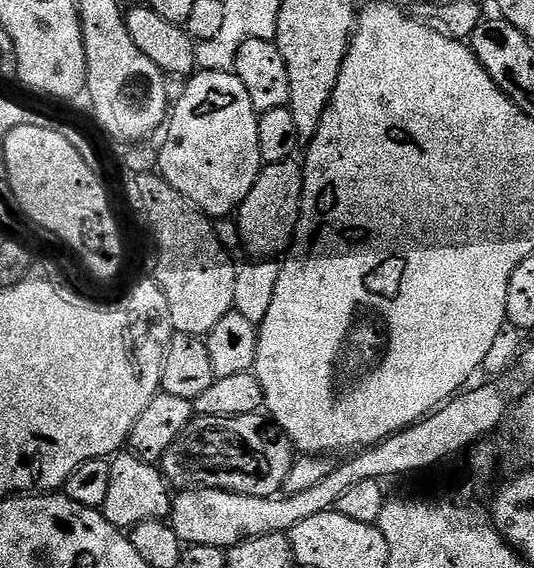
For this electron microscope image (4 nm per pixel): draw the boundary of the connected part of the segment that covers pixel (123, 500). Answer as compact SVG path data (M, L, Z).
M130 452L114 455L110 463L109 492L105 495L105 504L101 507L102 516L105 520L109 520L109 524L127 532L138 522L170 519L173 490L156 463L141 460Z

